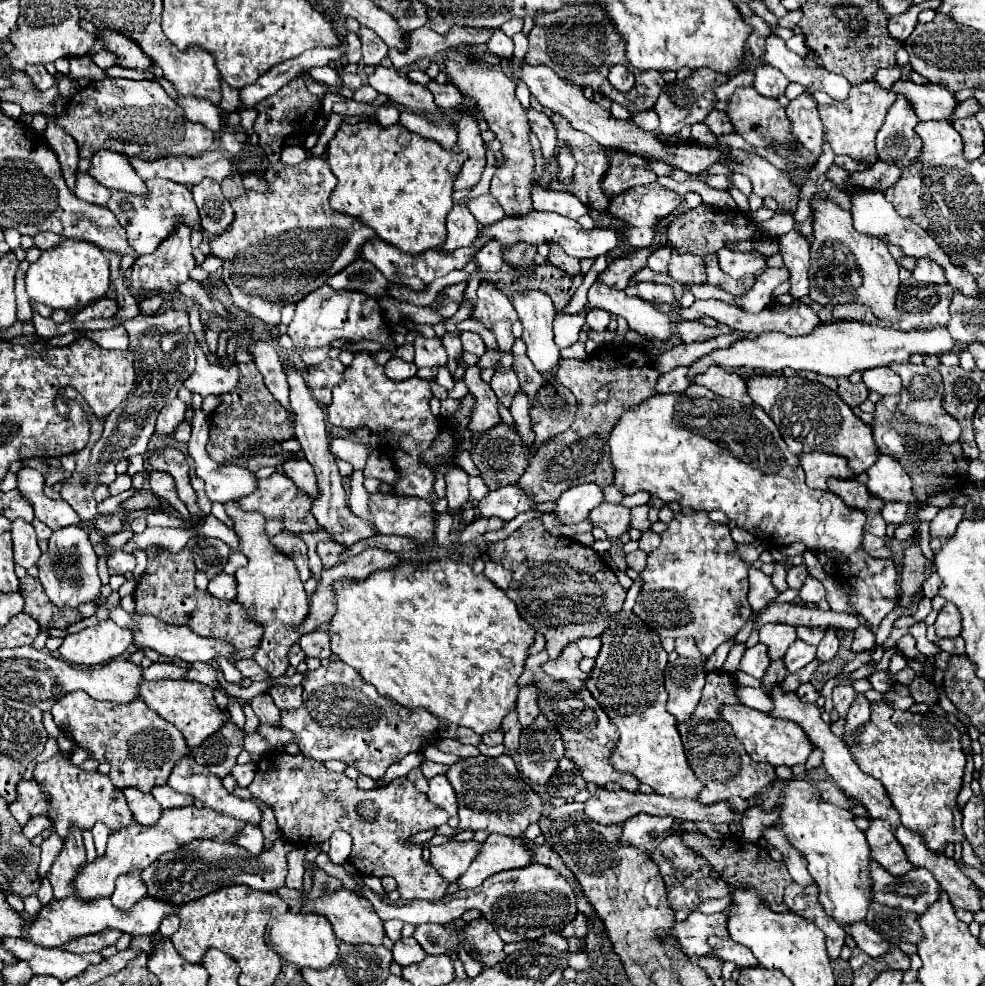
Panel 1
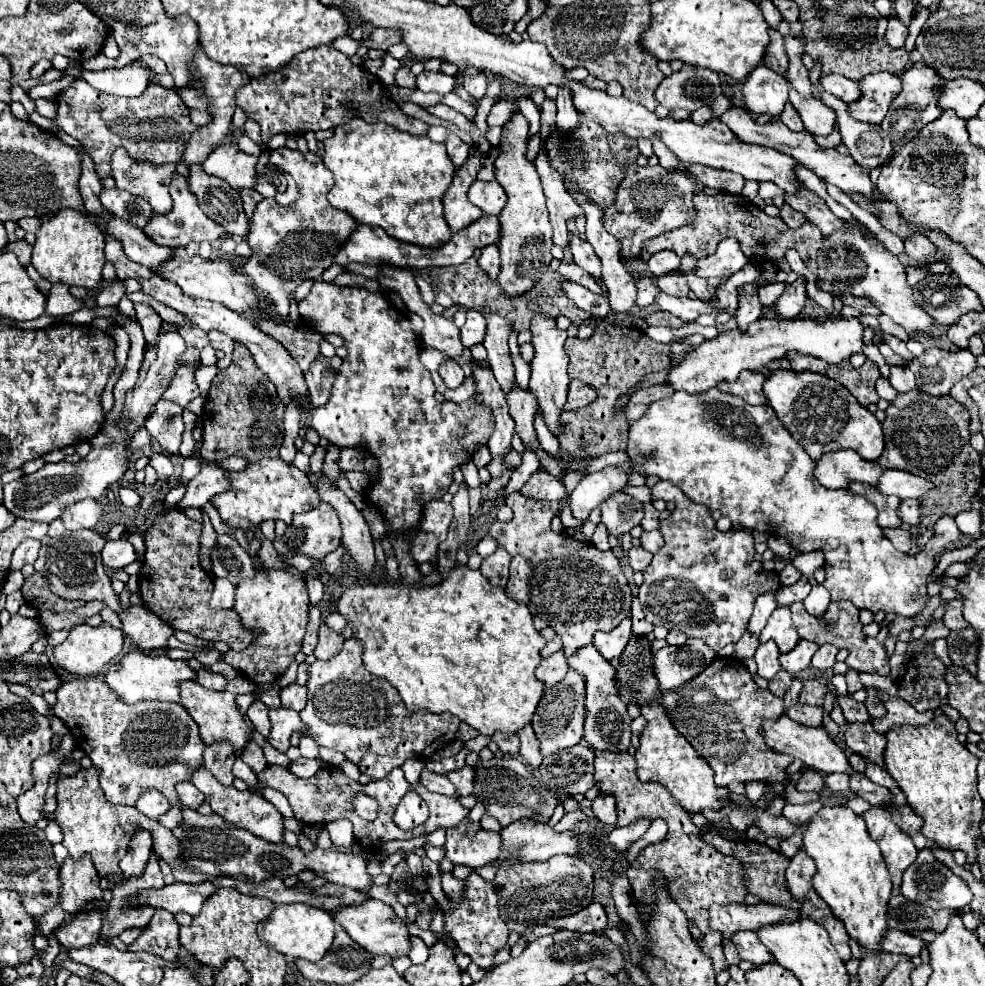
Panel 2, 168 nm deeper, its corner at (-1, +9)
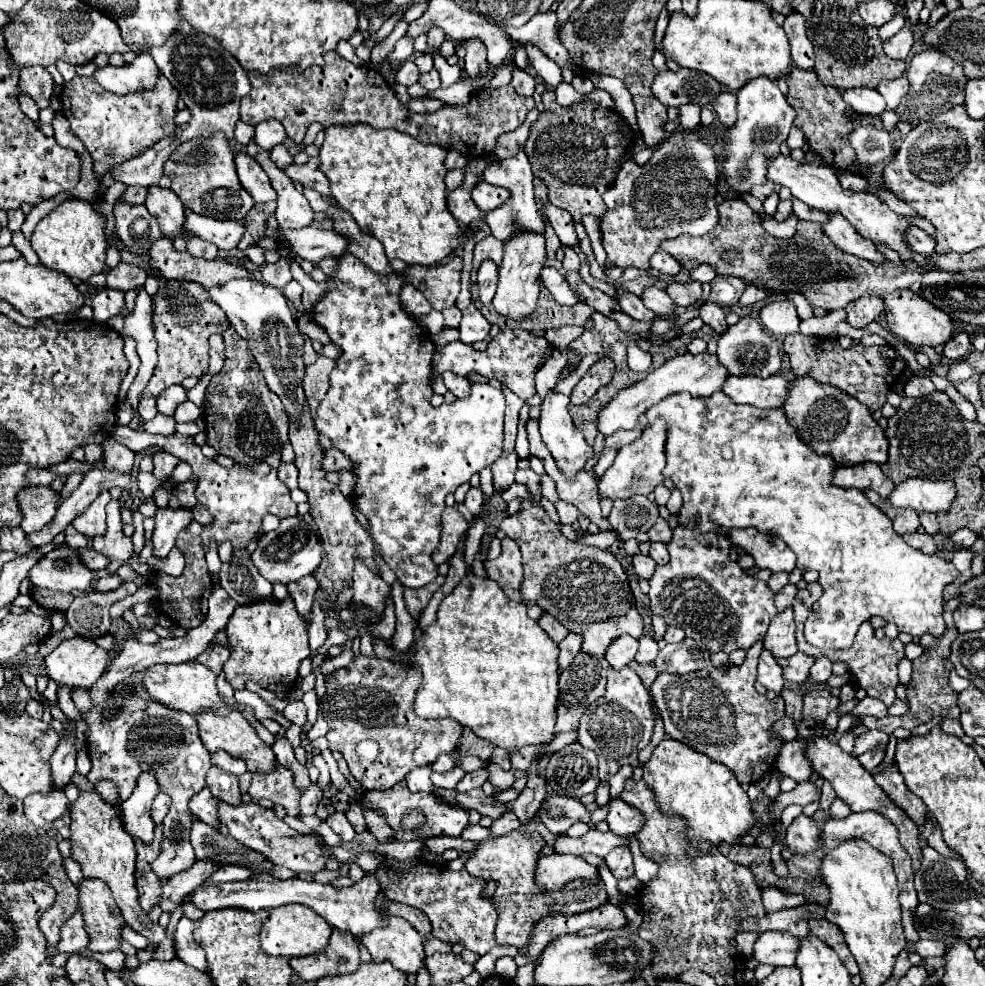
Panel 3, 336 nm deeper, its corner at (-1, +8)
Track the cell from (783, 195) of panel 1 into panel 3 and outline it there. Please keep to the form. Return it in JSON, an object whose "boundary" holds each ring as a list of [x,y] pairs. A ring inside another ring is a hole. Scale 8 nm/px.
{"boundary":[[[829,215],[829,221],[823,223],[823,229],[827,233],[827,237],[845,253],[851,253],[855,257],[861,257],[861,259],[867,259],[875,265],[885,265],[889,259],[877,251],[877,247],[869,241],[869,239],[863,239],[851,225],[845,217],[841,215]]]}

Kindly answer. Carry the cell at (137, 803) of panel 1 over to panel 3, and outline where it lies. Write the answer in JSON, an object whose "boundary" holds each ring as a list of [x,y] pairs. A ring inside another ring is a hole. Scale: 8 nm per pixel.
{"boundary":[[[159,793],[159,795],[155,797],[155,801],[153,801],[153,807],[151,807],[151,817],[153,817],[155,825],[161,825],[161,823],[163,823],[165,815],[169,813],[169,805],[171,805],[171,801],[169,801],[169,795],[165,795],[165,793]]]}

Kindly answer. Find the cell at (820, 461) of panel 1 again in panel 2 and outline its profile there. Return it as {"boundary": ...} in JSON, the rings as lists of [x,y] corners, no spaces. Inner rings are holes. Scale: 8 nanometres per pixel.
{"boundary":[[[853,450],[825,452],[821,460],[815,462],[813,476],[825,488],[847,488],[851,480],[877,484],[883,468],[877,462],[867,462]]]}

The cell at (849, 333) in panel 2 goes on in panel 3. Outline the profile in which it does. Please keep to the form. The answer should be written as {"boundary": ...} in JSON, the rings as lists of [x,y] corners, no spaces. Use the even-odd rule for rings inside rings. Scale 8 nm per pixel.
{"boundary":[[[701,353],[701,355],[677,355],[673,359],[669,359],[665,365],[661,365],[657,371],[649,371],[649,375],[641,381],[637,381],[635,385],[619,391],[601,411],[597,417],[597,429],[599,433],[603,433],[605,437],[613,435],[619,429],[633,429],[639,421],[639,417],[643,417],[647,413],[647,409],[655,403],[659,403],[661,399],[665,399],[667,395],[673,393],[691,393],[693,397],[711,397],[715,391],[719,391],[723,387],[727,379],[725,369],[721,367],[721,363],[717,361],[715,355],[709,353]]]}

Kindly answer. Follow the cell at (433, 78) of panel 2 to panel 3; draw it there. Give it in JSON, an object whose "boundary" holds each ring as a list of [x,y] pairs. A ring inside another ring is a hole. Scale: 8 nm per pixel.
{"boundary":[[[433,67],[429,73],[421,73],[419,75],[419,85],[425,87],[429,93],[435,91],[437,87],[441,87],[441,79],[439,79],[439,71]]]}

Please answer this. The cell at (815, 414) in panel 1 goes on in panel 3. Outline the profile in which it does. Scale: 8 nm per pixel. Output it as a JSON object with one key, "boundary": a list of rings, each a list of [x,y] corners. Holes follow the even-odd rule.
{"boundary":[[[797,377],[789,385],[789,397],[783,409],[799,437],[817,453],[831,453],[839,465],[859,465],[865,461],[883,465],[887,461],[885,431],[877,425],[869,409],[845,391],[821,385],[809,377]]]}

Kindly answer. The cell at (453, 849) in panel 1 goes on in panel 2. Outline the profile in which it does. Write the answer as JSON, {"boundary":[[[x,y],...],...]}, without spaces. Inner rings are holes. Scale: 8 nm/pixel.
{"boundary":[[[461,820],[461,824],[447,830],[445,840],[445,858],[449,858],[455,866],[481,868],[493,862],[501,850],[499,832],[489,832],[479,826],[479,822]]]}

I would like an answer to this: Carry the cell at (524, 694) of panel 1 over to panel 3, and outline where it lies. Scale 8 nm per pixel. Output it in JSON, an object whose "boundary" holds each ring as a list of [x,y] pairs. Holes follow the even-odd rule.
{"boundary":[[[567,633],[567,637],[559,643],[559,665],[561,665],[561,669],[567,669],[573,663],[579,649],[581,649],[581,635]]]}

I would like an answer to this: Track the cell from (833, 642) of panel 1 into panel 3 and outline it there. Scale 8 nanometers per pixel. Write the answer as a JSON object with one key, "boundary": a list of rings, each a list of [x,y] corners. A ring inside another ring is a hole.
{"boundary":[[[819,657],[811,667],[811,679],[817,683],[827,683],[831,677],[831,661],[827,657]]]}

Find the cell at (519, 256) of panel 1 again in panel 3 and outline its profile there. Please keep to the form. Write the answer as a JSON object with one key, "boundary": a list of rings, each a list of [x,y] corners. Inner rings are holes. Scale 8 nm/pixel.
{"boundary":[[[515,233],[509,241],[505,241],[505,255],[499,267],[499,287],[493,297],[493,307],[499,315],[507,319],[527,319],[537,309],[539,297],[539,273],[545,261],[545,237],[537,233]]]}

